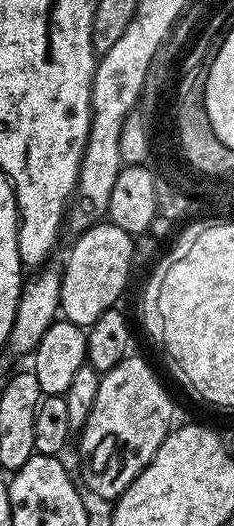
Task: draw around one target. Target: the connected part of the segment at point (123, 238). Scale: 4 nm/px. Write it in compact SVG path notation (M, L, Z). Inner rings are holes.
M95 223L77 234L66 257L66 265L61 266L62 286L58 300L61 316L83 327L96 323L104 311L115 308L130 281L135 238L112 223L105 224Z

